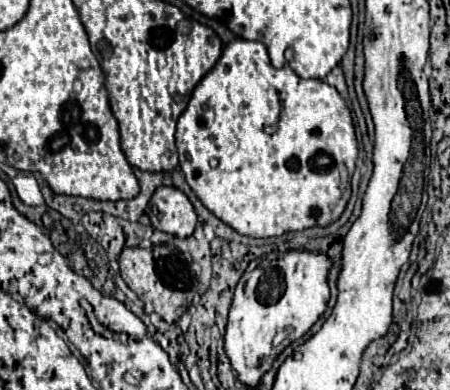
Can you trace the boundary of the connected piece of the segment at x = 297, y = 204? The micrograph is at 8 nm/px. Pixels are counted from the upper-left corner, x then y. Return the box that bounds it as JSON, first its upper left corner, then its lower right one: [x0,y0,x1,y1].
[177,39,357,237]

